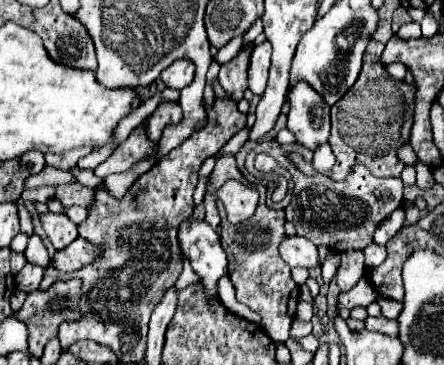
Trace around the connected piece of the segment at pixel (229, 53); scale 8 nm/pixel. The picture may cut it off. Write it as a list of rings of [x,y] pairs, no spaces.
[[[240,34],[240,36],[234,36],[224,48],[220,48],[218,50],[218,54],[214,56],[214,60],[218,60],[220,64],[226,64],[226,62],[230,62],[238,52],[240,52],[240,46],[242,46],[242,40],[244,40],[244,34]]]

